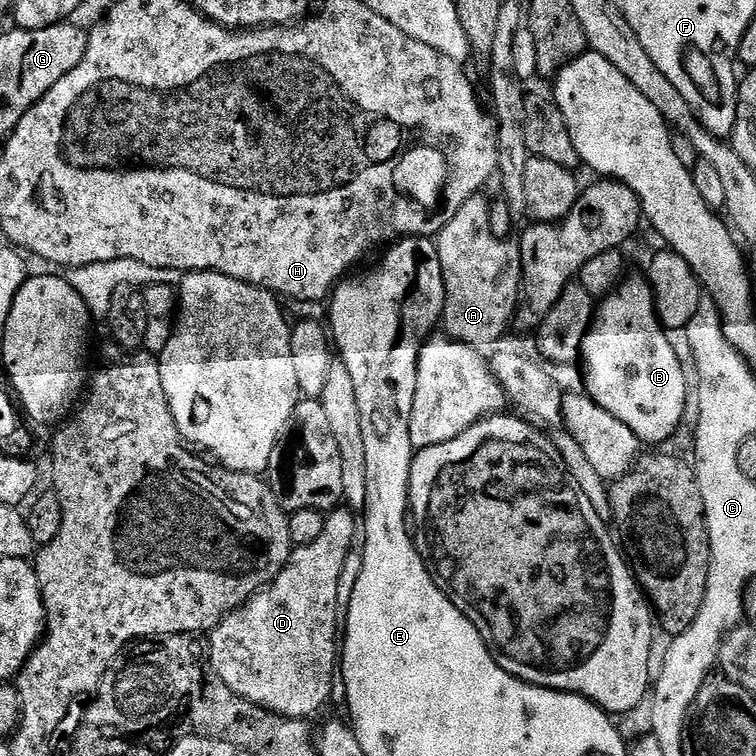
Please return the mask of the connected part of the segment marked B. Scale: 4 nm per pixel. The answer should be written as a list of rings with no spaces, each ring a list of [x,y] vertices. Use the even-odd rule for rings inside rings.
[[[643,275],[632,276],[619,285],[618,290],[606,295],[599,301],[598,307],[595,309],[592,318],[592,327],[589,328],[586,338],[584,339],[584,351],[582,353],[582,371],[584,378],[584,387],[587,395],[591,396],[594,403],[602,406],[604,410],[614,414],[616,418],[626,426],[630,426],[630,430],[634,430],[635,434],[645,444],[660,444],[663,440],[671,441],[673,436],[681,425],[685,423],[684,411],[688,408],[688,376],[684,373],[684,364],[680,361],[680,356],[676,353],[676,348],[672,345],[672,340],[669,333],[666,331],[663,324],[660,323],[660,318],[656,314],[656,296],[652,292],[652,286],[648,283]]]

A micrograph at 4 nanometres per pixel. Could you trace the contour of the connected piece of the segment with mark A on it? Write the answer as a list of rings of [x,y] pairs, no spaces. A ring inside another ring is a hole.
[[[447,224],[435,237],[436,249],[438,250],[438,258],[442,262],[442,274],[444,275],[444,314],[442,317],[442,328],[451,339],[461,340],[463,344],[473,346],[485,346],[484,344],[492,344],[495,340],[500,340],[504,336],[504,331],[510,328],[514,317],[518,311],[518,305],[522,300],[522,277],[520,274],[520,250],[519,247],[512,245],[509,241],[495,242],[486,235],[478,235],[477,237],[468,236],[469,232],[464,231],[461,224]]]

